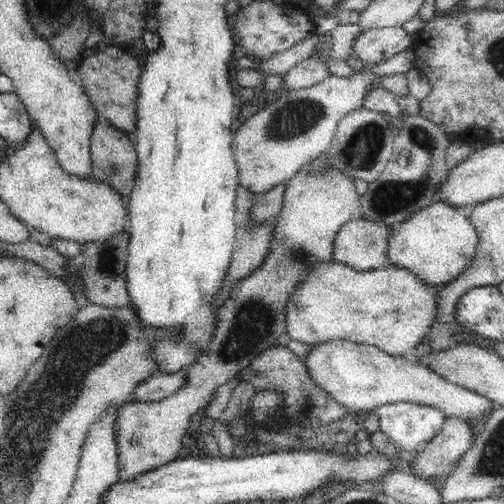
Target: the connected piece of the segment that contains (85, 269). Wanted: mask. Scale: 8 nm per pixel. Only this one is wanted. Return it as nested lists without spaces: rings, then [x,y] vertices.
[[[124,231],[106,242],[90,242],[86,245],[80,243],[80,249],[82,249],[81,278],[84,296],[90,303],[104,308],[122,308],[129,304],[129,296],[124,286],[128,247],[129,239]]]

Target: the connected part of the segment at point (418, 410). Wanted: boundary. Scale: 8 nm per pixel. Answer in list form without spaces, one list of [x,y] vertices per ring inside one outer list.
[[[398,402],[398,404],[386,404],[373,408],[364,412],[356,412],[361,414],[359,418],[356,418],[358,425],[365,424],[369,417],[376,417],[380,432],[386,437],[392,440],[392,443],[400,449],[406,455],[412,455],[419,451],[424,444],[430,442],[430,440],[440,432],[445,422],[444,415],[435,408],[430,406],[420,406],[419,404],[408,404],[406,402]]]

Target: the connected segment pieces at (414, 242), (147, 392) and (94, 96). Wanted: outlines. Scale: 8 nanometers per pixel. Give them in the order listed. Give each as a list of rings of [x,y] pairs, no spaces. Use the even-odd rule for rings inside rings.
[[[436,200],[430,206],[412,213],[408,221],[393,227],[388,257],[392,264],[410,270],[416,277],[434,286],[444,286],[466,272],[478,250],[478,244],[479,233],[462,207]]]
[[[178,372],[174,376],[162,376],[153,374],[144,379],[132,391],[132,399],[138,402],[158,402],[171,394],[174,394],[185,381],[186,372]]]
[[[108,47],[99,53],[98,51],[99,49],[94,48],[84,56],[77,74],[82,78],[85,92],[98,116],[132,137],[136,132],[136,97],[139,96],[142,69],[134,57],[126,54],[125,49],[122,51],[116,47]]]

